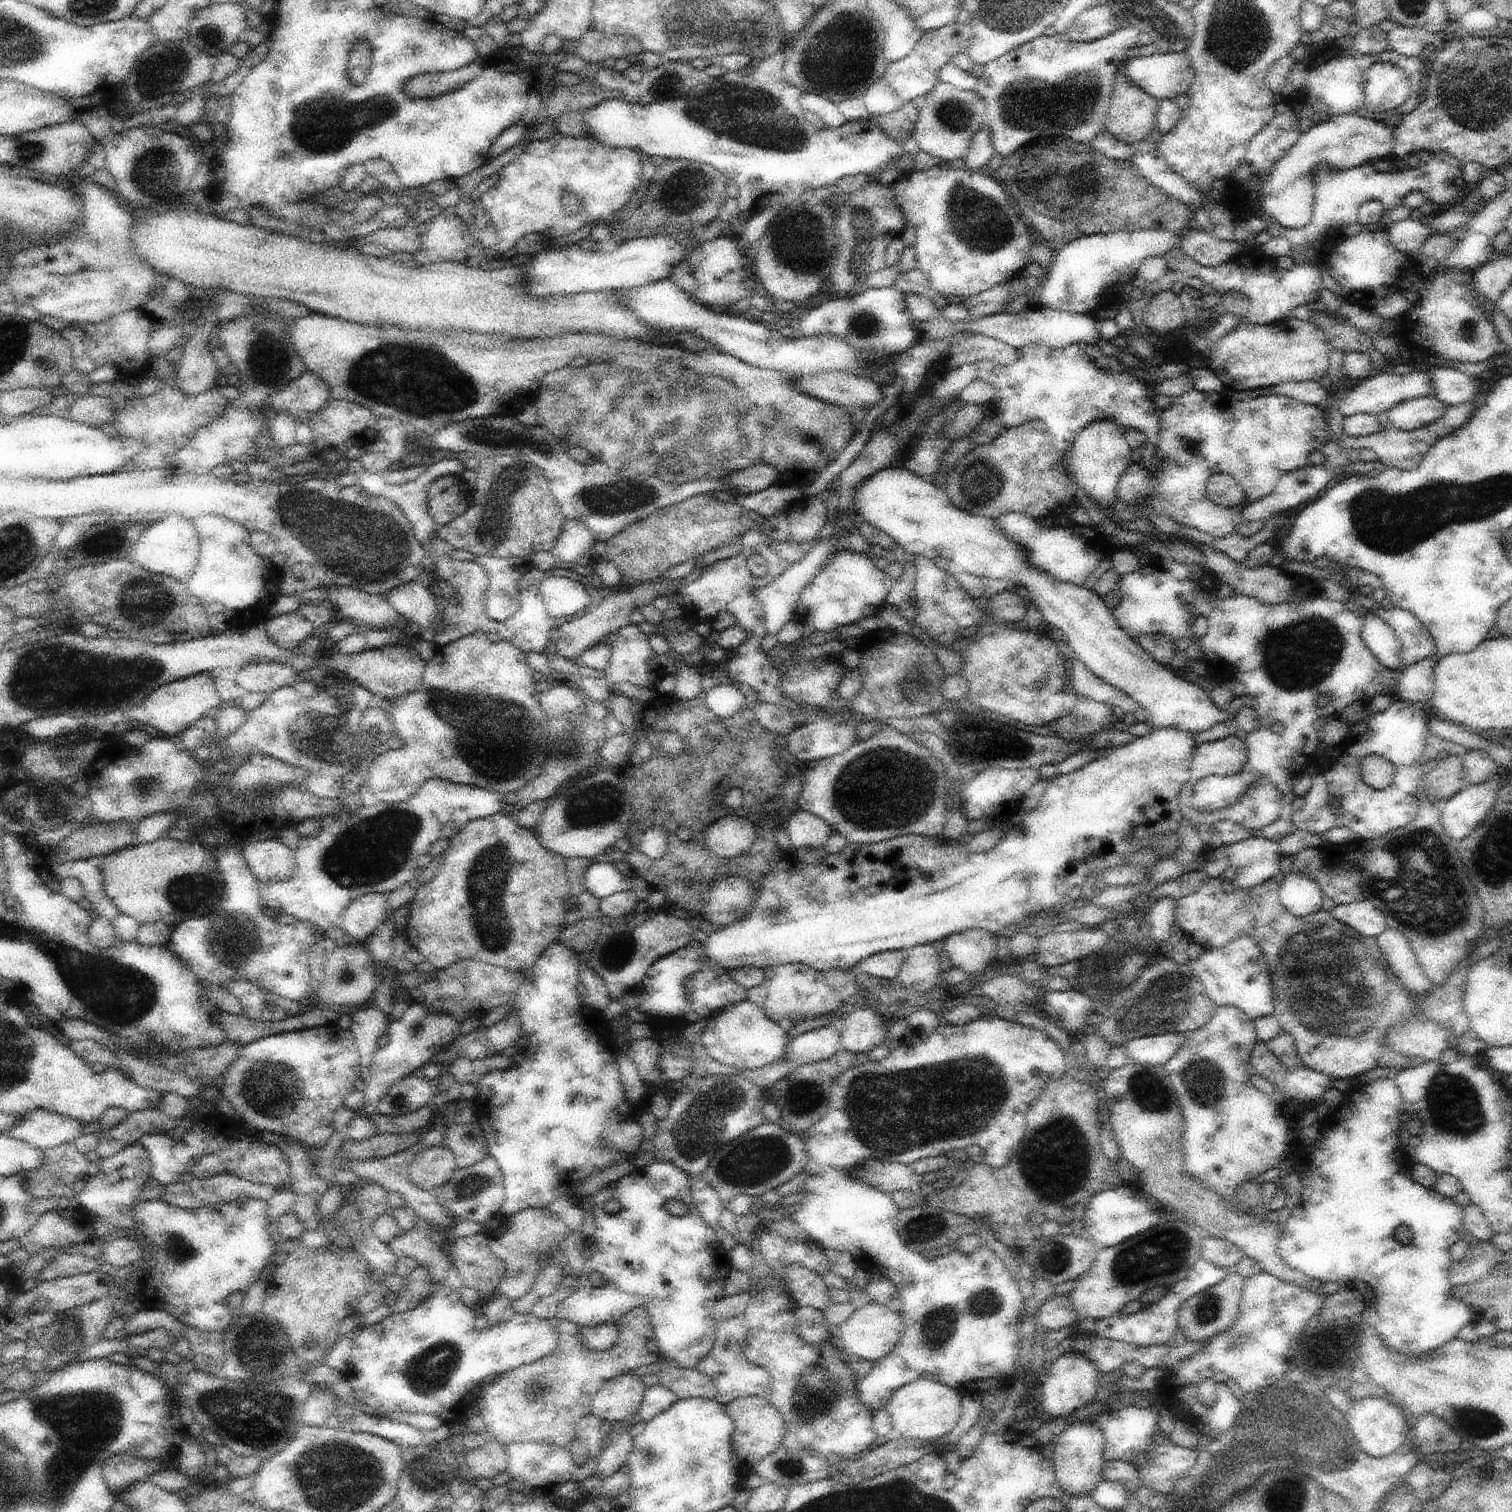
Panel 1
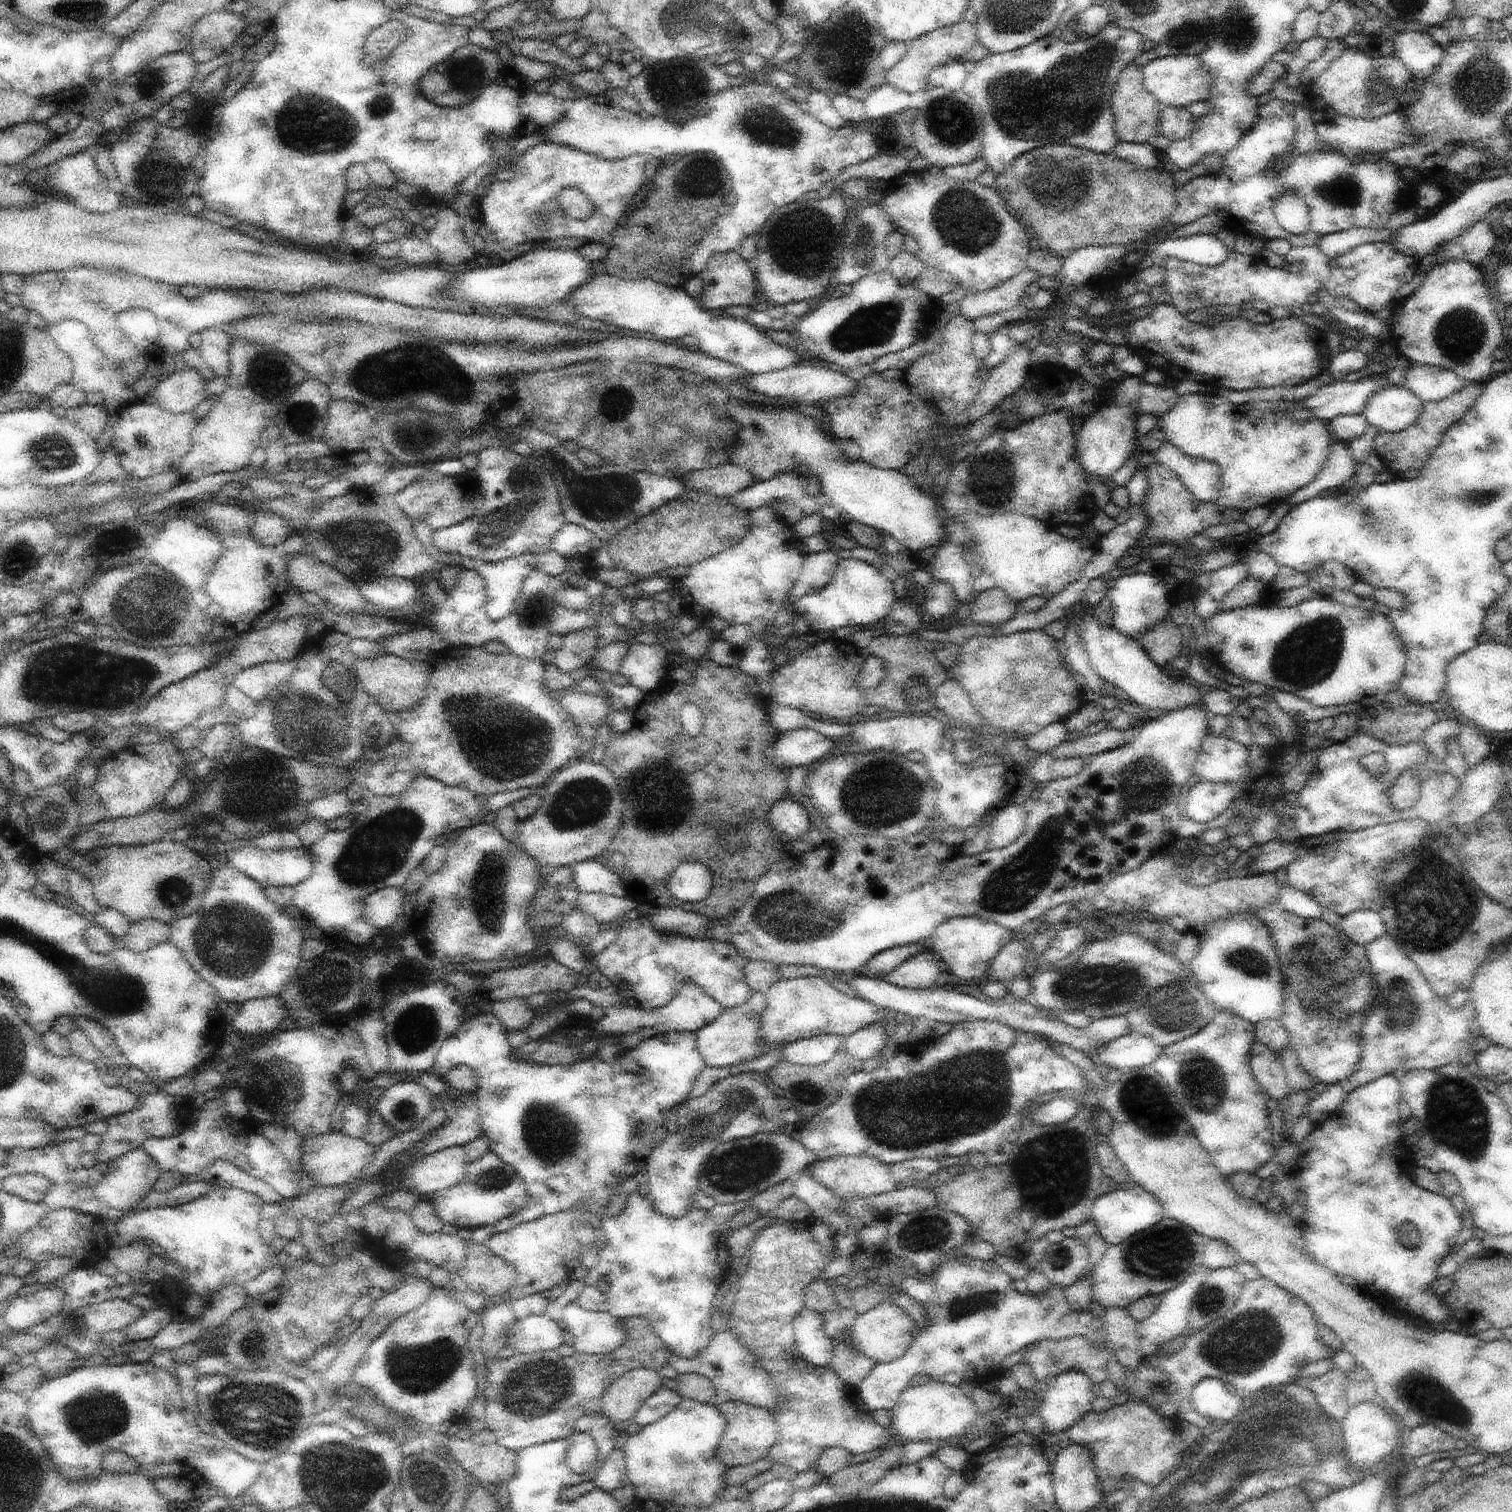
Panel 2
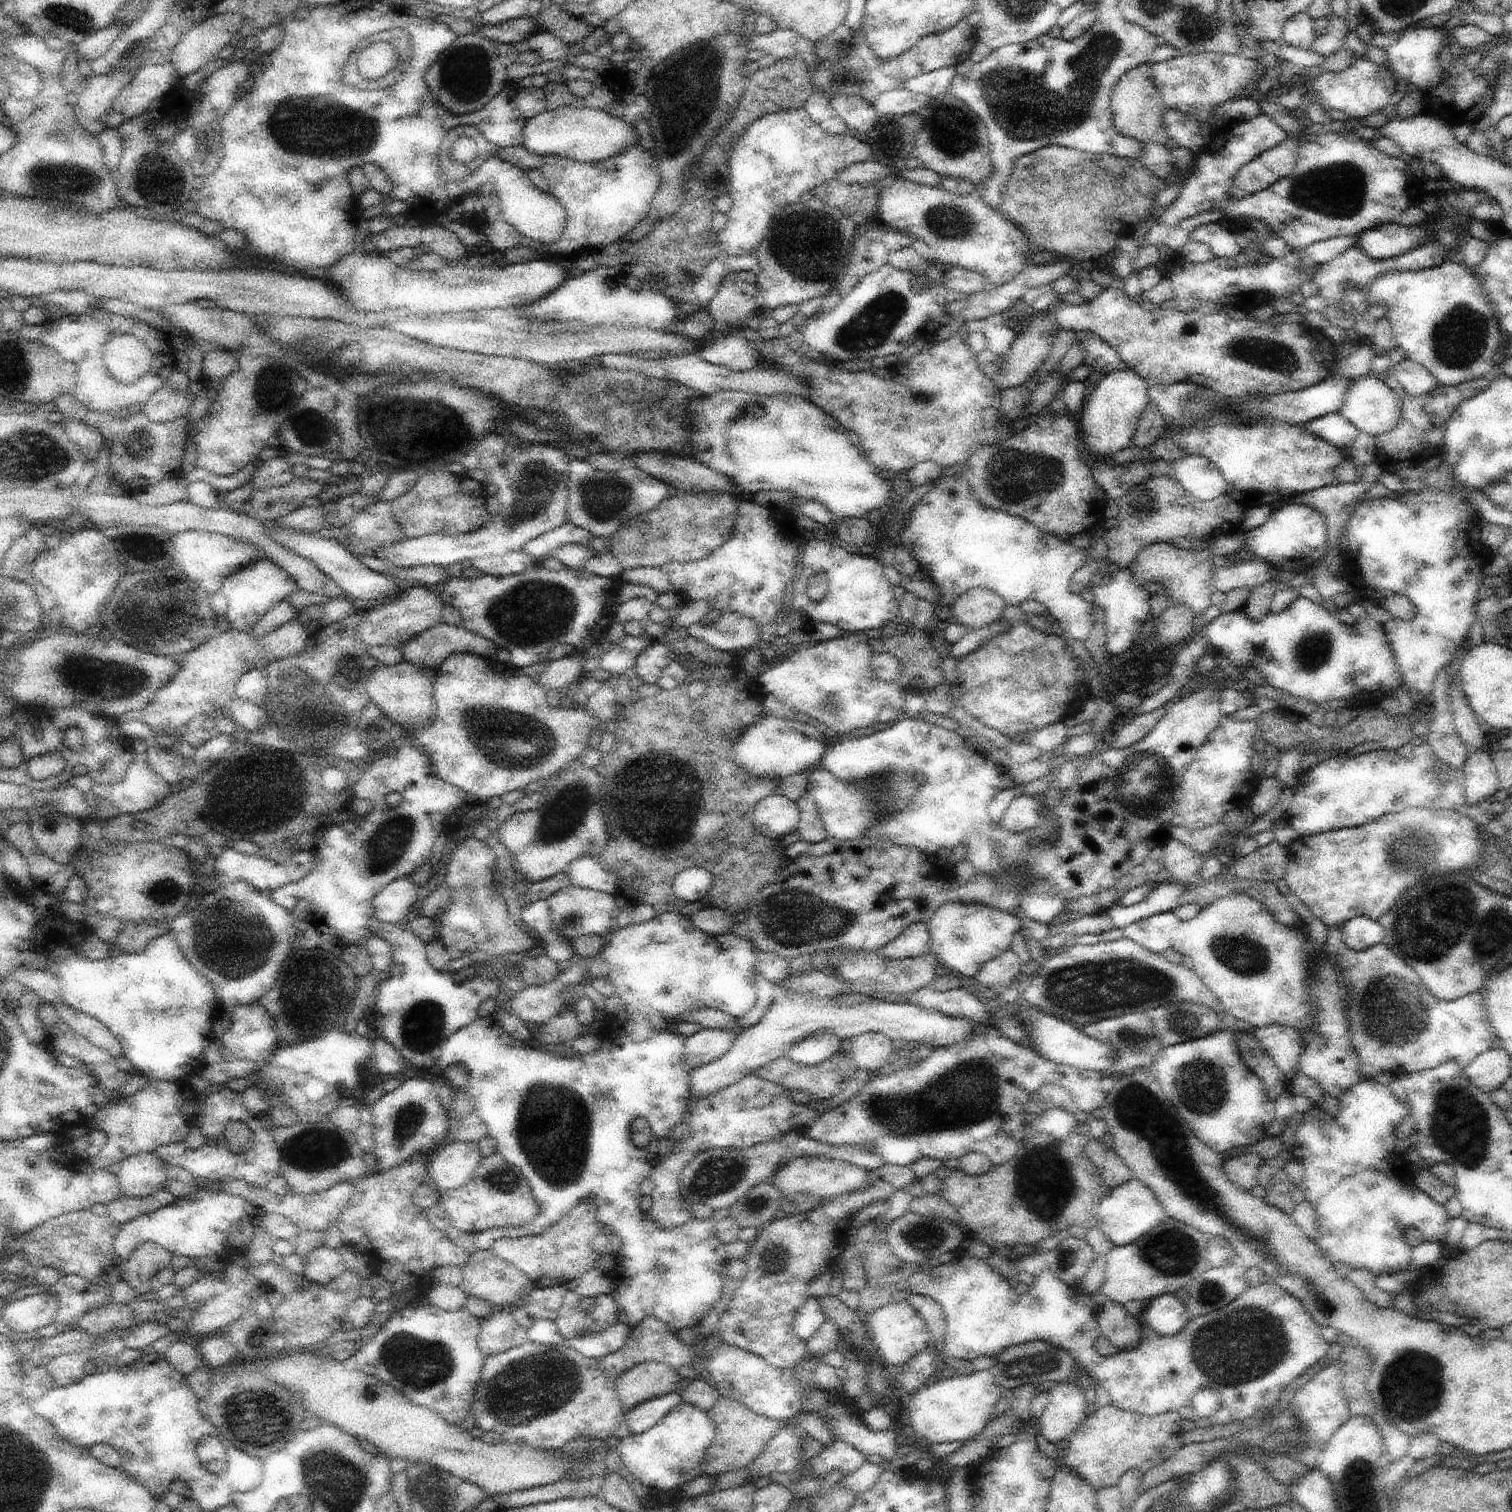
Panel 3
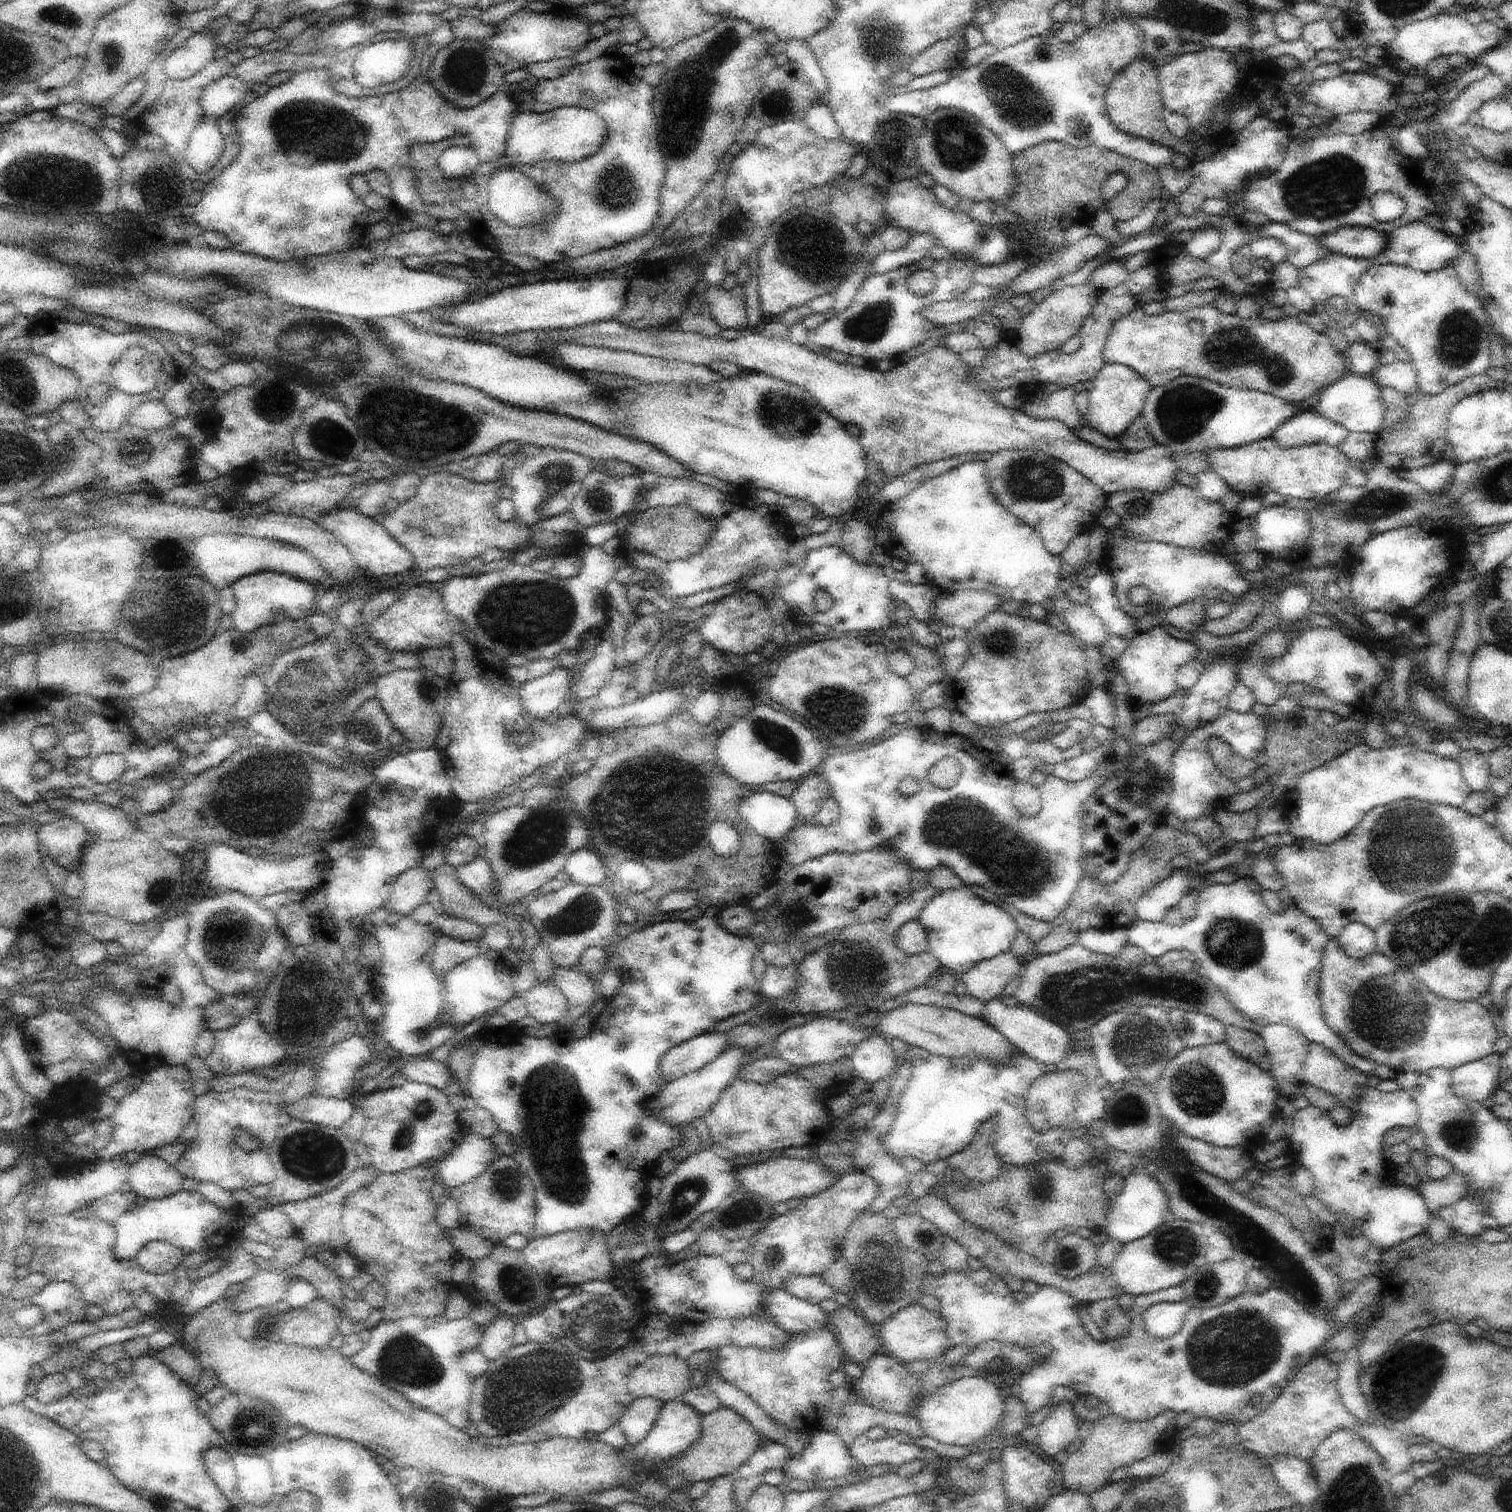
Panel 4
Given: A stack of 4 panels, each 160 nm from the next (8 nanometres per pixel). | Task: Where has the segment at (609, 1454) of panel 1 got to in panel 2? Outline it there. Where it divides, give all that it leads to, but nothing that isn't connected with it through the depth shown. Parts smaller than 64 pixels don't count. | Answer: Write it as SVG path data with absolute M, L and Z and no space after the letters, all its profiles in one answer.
M614 1449L612 1454L603 1462L601 1469L596 1472L596 1477L593 1480L596 1483L596 1488L611 1493L628 1486L630 1482L627 1477L625 1462L624 1451Z

